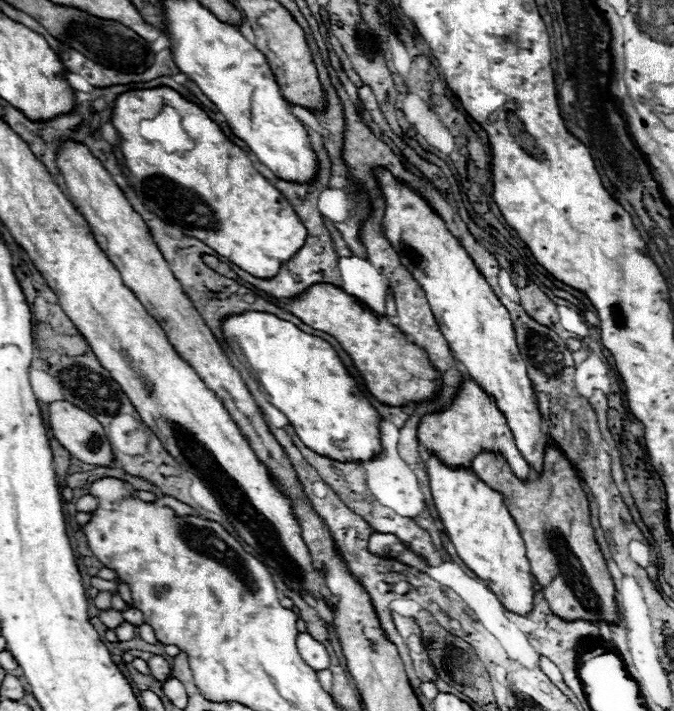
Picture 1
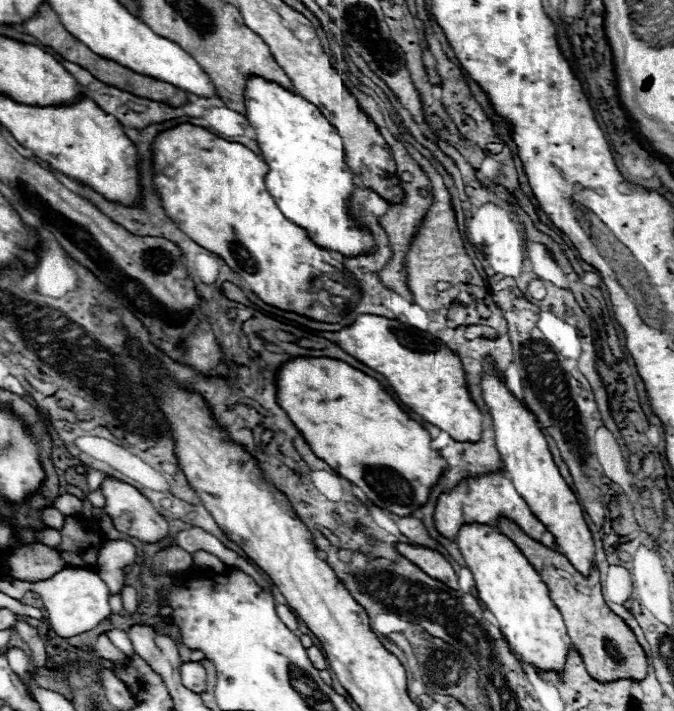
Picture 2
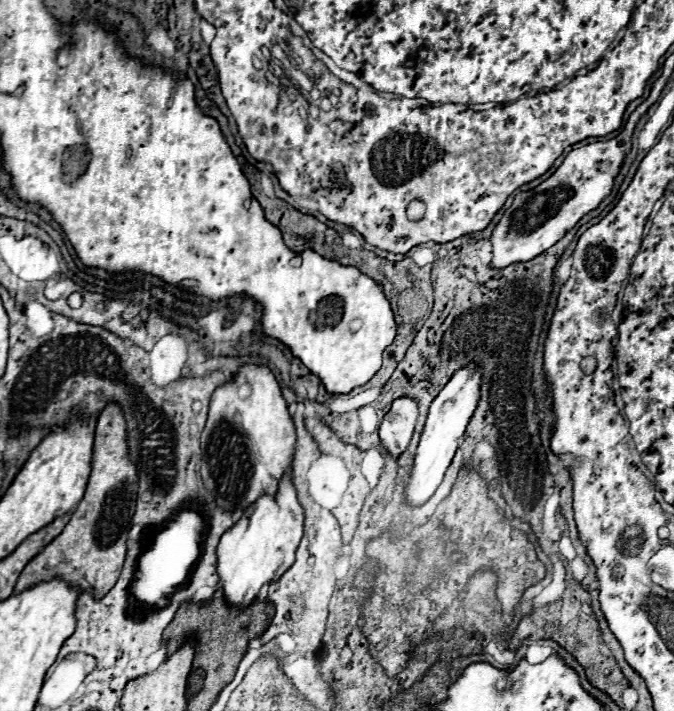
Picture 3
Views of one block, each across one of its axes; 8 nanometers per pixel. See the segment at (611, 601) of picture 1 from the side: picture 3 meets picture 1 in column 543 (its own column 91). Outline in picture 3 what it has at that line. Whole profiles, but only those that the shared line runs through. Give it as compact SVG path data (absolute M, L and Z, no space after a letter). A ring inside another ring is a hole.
M108 402L98 416L88 488L60 536L56 536L42 552L38 552L26 564L14 590L22 592L38 582L62 576L66 582L70 582L70 586L74 586L80 592L88 590L96 598L104 596L116 584L118 574L124 566L126 540L136 508L136 498L138 470L132 464L132 456L128 452L126 420L120 404Z

